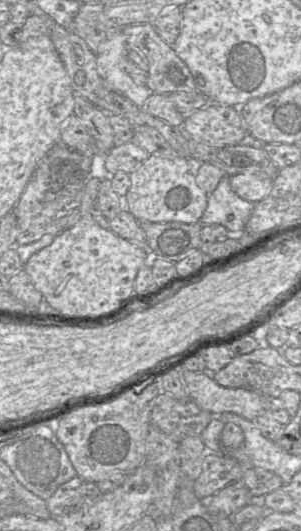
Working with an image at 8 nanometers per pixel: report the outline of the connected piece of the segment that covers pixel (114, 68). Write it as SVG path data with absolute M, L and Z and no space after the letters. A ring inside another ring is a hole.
M110 30L108 38L99 46L96 55L98 72L106 85L135 105L144 107L153 93L147 86L139 85L123 70L128 45L121 30Z

